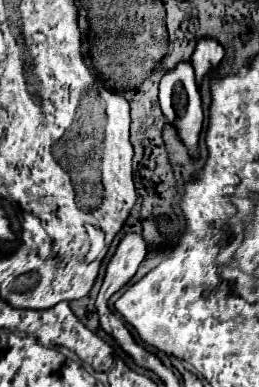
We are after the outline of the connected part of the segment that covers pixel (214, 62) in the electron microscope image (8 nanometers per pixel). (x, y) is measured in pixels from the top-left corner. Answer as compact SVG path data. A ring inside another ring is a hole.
M198 40L196 50L192 54L192 64L196 70L198 84L212 68L216 68L220 64L222 56L224 56L224 48L216 40Z

